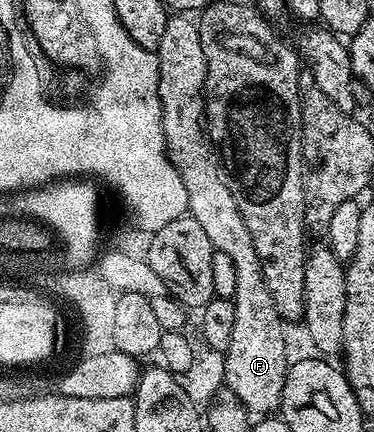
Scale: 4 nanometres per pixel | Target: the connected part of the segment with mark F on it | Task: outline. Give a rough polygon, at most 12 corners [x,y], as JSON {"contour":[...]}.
{"contour":[[171,16],[165,129],[188,217],[235,263],[224,385],[250,415],[280,407],[283,319],[221,156],[208,151],[197,22]]}

